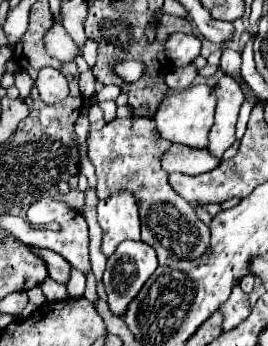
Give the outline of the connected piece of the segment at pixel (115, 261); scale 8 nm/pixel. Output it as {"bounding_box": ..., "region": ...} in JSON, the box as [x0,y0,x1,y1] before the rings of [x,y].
{"bounding_box":[103,241,157,317],"region":[[[123,241],[117,247],[117,251],[107,259],[107,269],[103,273],[107,303],[113,315],[123,317],[123,313],[127,311],[127,305],[133,301],[133,297],[137,297],[137,293],[141,291],[145,281],[155,273],[155,269],[157,269],[157,255],[153,247],[145,245],[143,241]]]}

